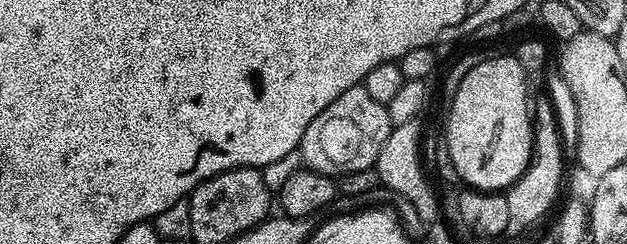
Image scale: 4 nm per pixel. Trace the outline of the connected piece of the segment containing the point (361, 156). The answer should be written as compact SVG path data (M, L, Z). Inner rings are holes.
M357 86L334 98L334 102L330 102L330 106L326 106L326 110L322 110L310 126L306 126L306 134L298 151L303 163L313 172L339 178L354 170L373 167L393 127L387 107L374 102L363 86Z

